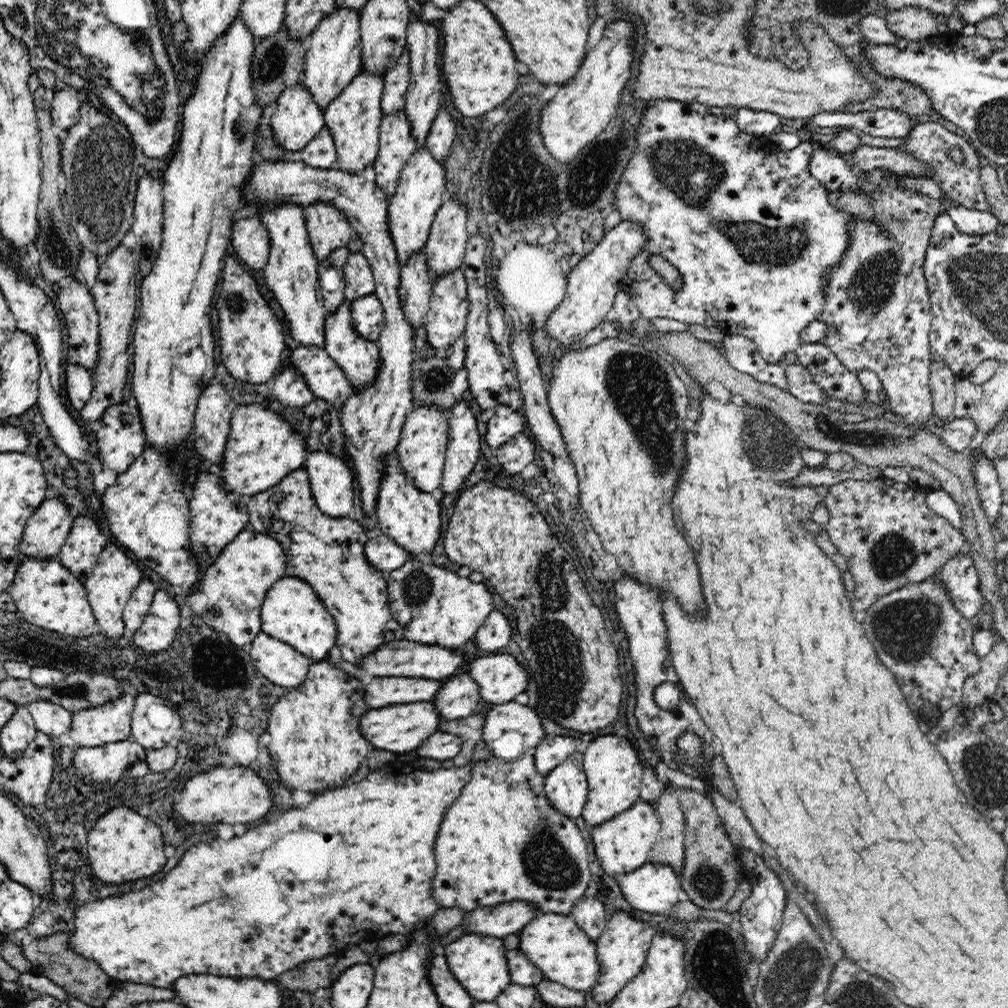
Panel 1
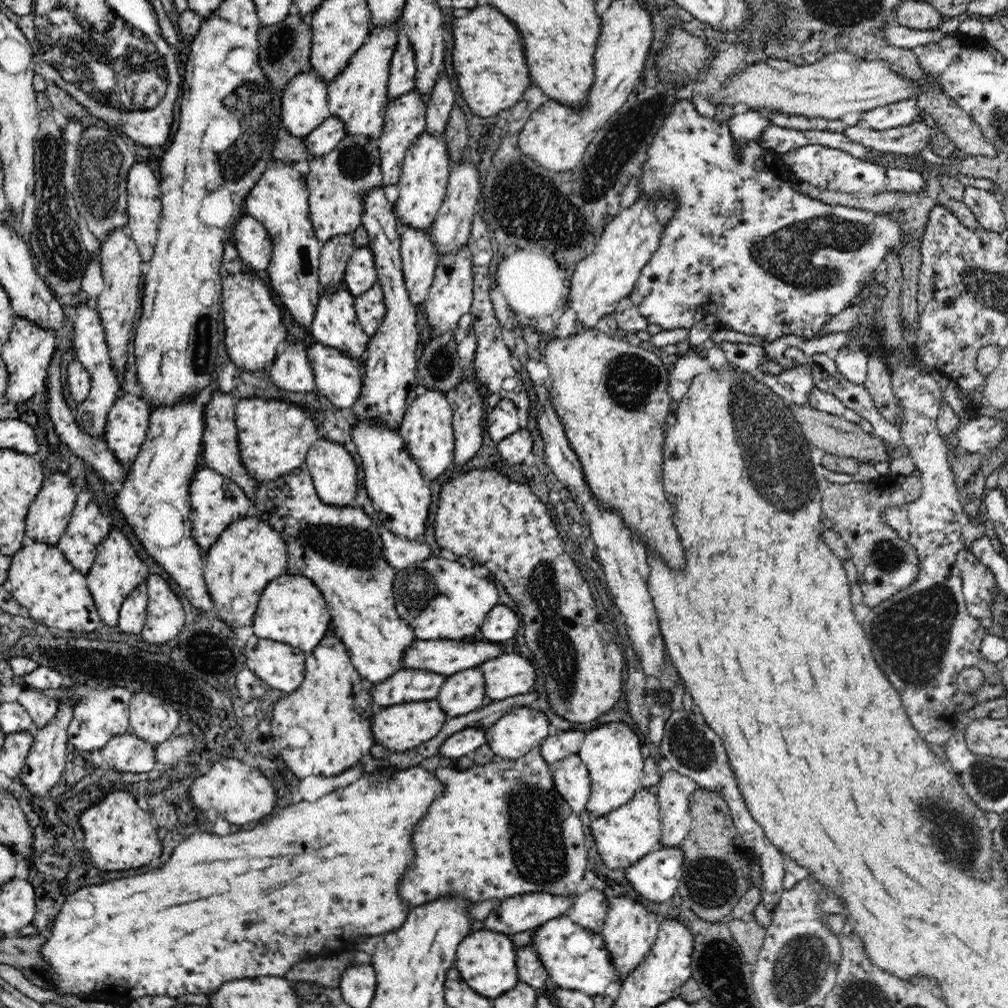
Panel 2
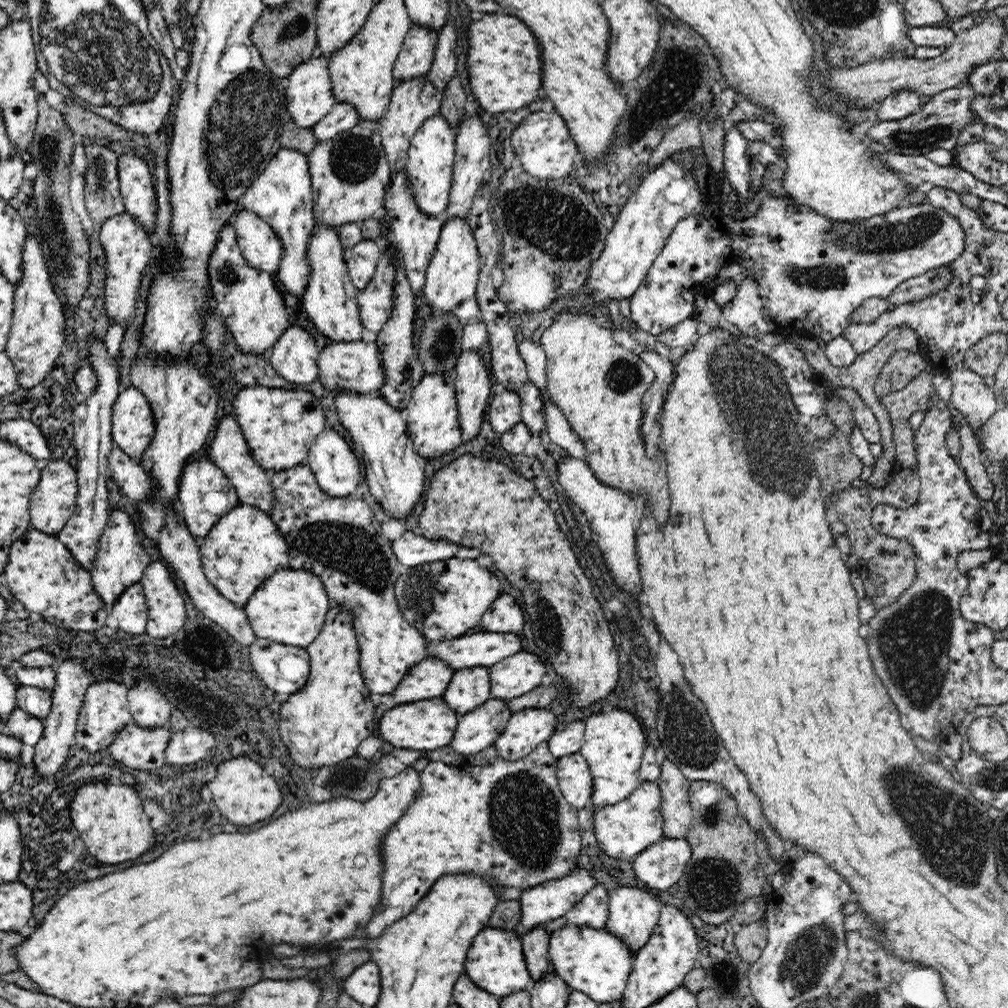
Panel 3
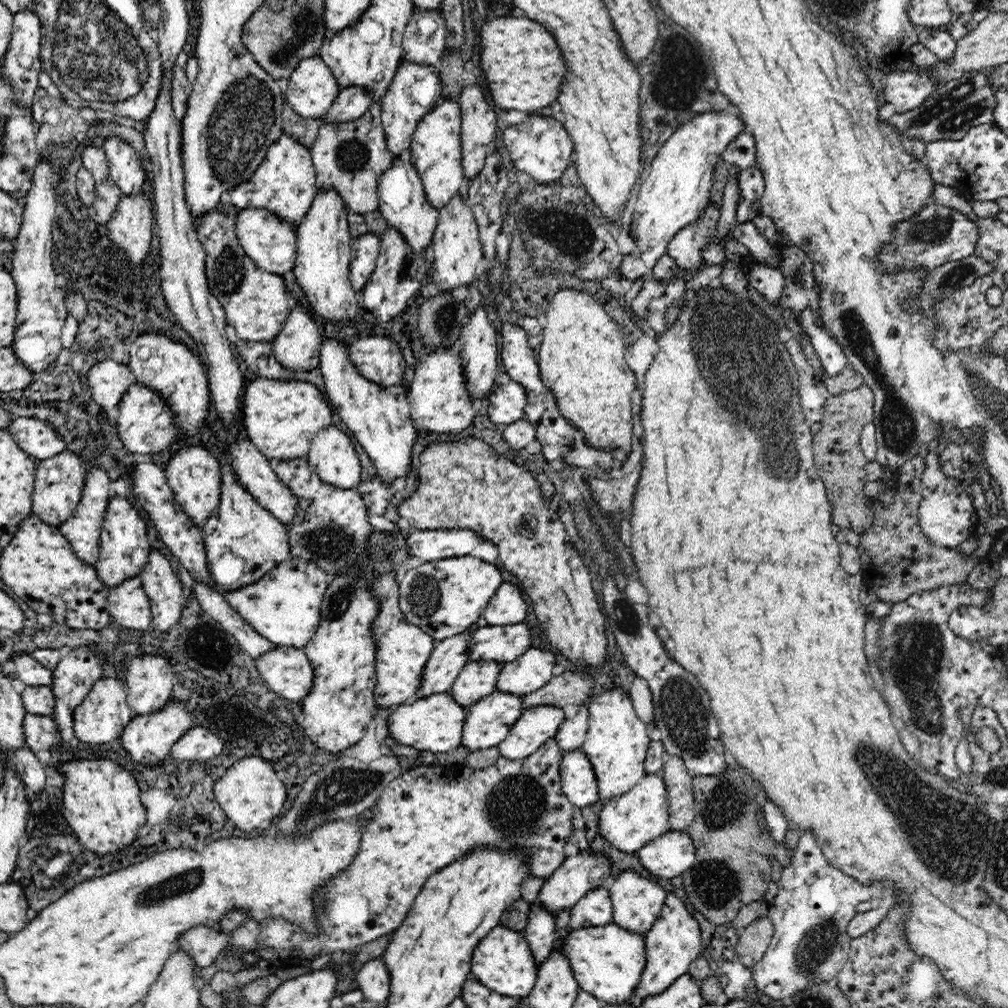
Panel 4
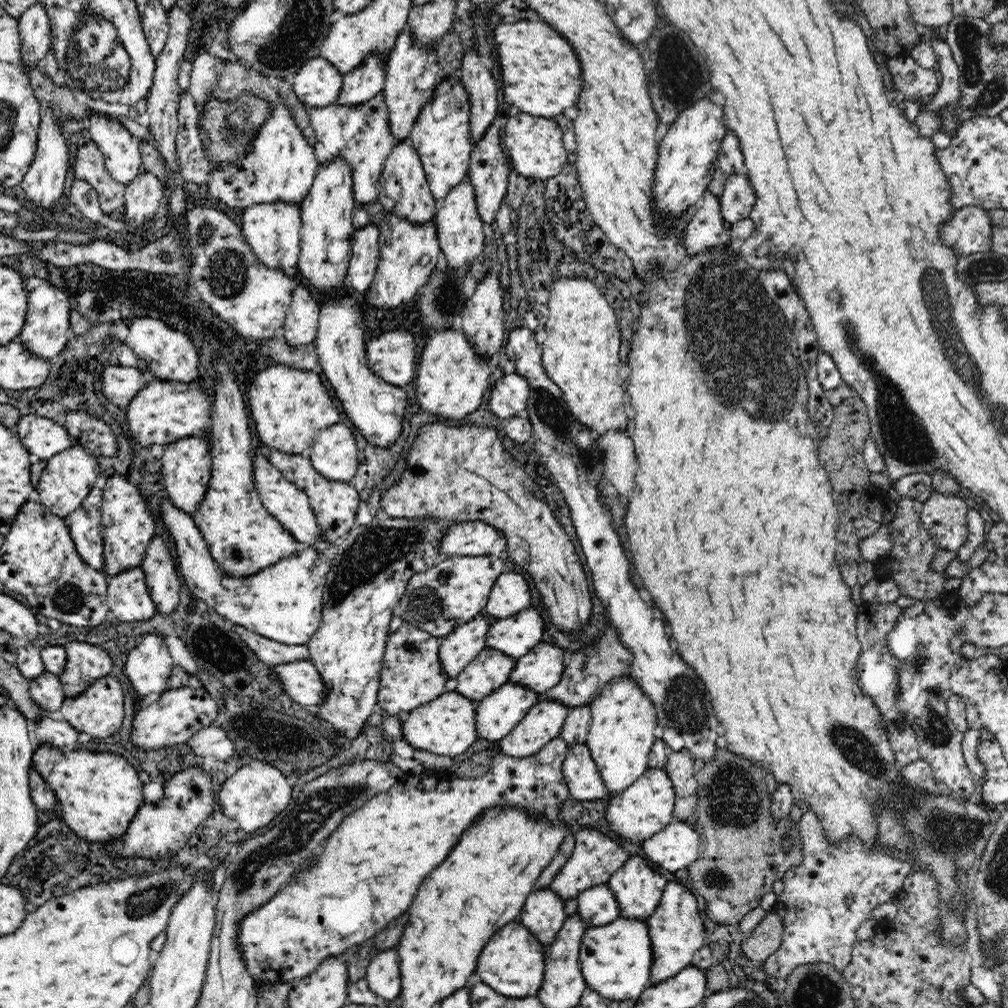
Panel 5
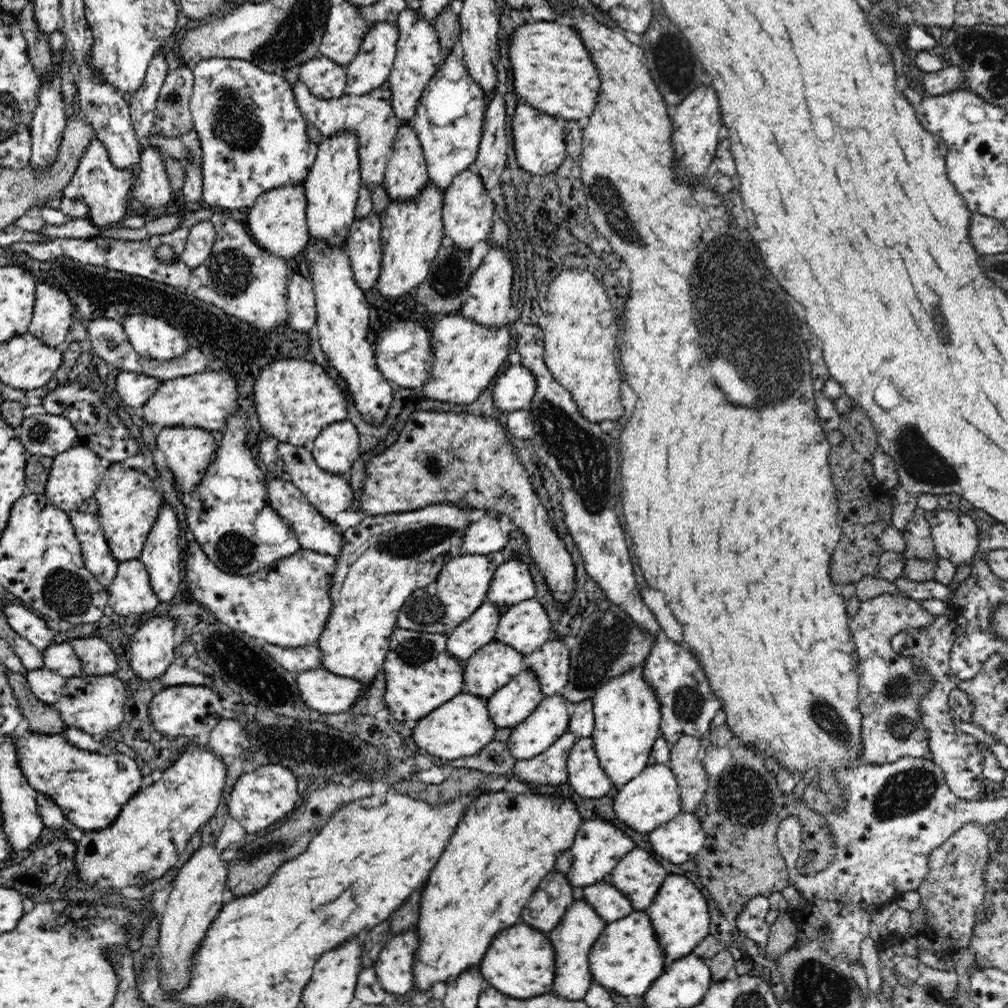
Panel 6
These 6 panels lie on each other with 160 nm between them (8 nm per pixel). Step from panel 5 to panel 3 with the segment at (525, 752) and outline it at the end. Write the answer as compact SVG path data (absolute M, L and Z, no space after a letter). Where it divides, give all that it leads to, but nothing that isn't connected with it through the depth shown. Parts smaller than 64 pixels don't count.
M527 708L515 712L509 719L503 733L495 740L495 747L500 757L514 761L528 756L541 742L549 738L560 727L556 714L550 708Z

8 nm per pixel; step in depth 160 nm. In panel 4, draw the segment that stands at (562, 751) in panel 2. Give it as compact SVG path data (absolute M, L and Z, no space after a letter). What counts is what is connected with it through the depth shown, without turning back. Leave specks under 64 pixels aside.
M582 705L573 718L567 718L555 734L558 746L564 751L580 749L584 744L589 727L589 710Z

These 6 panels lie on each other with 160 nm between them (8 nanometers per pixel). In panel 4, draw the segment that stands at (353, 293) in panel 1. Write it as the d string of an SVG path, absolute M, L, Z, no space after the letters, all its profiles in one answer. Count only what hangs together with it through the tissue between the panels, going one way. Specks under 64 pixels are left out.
M372 232L353 238L349 280L358 294L362 293L374 272L380 245L381 237Z

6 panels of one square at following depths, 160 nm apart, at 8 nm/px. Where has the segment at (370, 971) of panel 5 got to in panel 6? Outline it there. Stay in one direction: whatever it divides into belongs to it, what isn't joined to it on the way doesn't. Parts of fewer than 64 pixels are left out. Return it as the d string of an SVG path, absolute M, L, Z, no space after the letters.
M411 928L387 941L380 951L375 962L376 974L384 990L393 996L409 994L414 988L415 952L419 946L417 929Z

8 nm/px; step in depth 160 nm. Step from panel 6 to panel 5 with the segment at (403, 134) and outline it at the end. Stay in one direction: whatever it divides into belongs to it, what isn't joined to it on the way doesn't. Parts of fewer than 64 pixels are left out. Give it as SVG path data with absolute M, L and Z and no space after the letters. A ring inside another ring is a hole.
M408 138L397 140L395 148L385 163L380 183L382 183L382 188L379 199L388 212L399 215L402 219L408 219L410 223L426 223L430 219L435 218L436 208L434 206L436 204L434 202L436 202L436 199L430 190L426 172L424 171L422 161L420 161L418 151L416 151L416 148L414 148ZM390 178L396 178L396 182L400 186L400 192L398 192L396 200L390 198L388 196L388 190L386 190L386 184L388 184Z

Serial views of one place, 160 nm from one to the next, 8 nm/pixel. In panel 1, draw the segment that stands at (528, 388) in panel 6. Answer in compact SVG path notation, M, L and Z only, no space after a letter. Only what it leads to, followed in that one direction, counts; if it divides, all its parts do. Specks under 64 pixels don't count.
M509 405L495 407L486 417L486 442L494 451L524 430L521 411L514 411Z

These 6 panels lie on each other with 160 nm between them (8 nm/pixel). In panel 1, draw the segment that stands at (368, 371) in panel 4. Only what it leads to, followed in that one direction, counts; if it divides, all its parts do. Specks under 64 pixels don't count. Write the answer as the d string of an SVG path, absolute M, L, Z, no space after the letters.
M299 345L290 353L291 364L302 374L315 397L322 398L340 409L354 394L353 385L344 374L340 365L327 353L324 346Z

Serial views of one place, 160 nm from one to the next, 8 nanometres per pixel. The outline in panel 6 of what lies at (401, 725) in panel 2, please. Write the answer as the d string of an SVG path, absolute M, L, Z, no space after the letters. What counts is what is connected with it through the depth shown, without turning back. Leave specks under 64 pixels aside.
M465 692L421 718L417 726L413 728L414 732L410 734L414 736L414 742L420 746L420 749L432 754L436 761L448 762L450 760L451 762L478 754L484 746L494 741L497 729L488 710L488 700Z

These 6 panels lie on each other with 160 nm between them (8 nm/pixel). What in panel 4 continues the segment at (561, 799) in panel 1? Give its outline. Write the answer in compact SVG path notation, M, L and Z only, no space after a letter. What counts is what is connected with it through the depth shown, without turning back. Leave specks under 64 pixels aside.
M581 749L565 751L559 771L561 789L576 808L598 806L598 781L592 763Z

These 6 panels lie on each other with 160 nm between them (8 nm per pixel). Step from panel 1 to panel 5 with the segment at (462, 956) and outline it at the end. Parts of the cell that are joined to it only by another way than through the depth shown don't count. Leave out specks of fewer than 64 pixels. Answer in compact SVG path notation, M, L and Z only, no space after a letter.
M519 921L508 924L502 930L498 930L482 950L476 974L482 978L484 984L492 986L498 994L512 998L536 996L544 980L542 944Z

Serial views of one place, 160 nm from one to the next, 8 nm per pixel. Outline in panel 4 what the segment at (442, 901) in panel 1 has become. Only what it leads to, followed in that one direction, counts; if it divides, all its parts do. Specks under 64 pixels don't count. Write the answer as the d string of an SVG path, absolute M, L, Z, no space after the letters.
M555 738L548 739L536 752L529 754L526 758L510 760L505 756L500 755L493 766L486 768L486 770L472 770L467 767L459 767L455 771L447 769L442 765L438 764L435 766L416 766L409 771L406 771L399 778L388 784L387 788L383 790L383 793L376 800L374 806L371 806L364 814L361 816L362 824L362 842L356 850L356 856L352 858L352 862L348 866L344 866L346 870L342 870L336 878L332 878L330 882L318 886L312 894L310 894L310 899L312 899L312 905L316 909L316 923L317 932L308 933L304 927L296 925L295 922L290 922L287 918L282 918L281 916L272 916L272 918L264 918L260 920L259 927L260 933L258 933L258 942L256 942L255 951L258 951L259 957L262 960L268 962L268 966L273 966L277 968L279 965L291 965L292 963L303 963L304 964L320 964L324 960L328 959L336 953L344 953L352 950L357 950L361 945L372 942L395 931L402 925L404 918L408 914L409 909L412 908L414 900L416 900L418 892L422 890L424 882L430 874L434 874L438 870L442 870L444 866L452 864L452 862L458 860L458 858L463 857L464 854L470 853L470 850L476 848L476 846L491 846L492 848L499 848L499 850L506 850L506 848L527 848L531 855L529 856L529 874L530 876L545 876L549 877L561 864L564 862L564 844L566 840L570 838L572 834L572 824L570 824L570 818L574 814L575 807L567 799L564 791L561 789L560 783L560 766L563 759L562 750Z

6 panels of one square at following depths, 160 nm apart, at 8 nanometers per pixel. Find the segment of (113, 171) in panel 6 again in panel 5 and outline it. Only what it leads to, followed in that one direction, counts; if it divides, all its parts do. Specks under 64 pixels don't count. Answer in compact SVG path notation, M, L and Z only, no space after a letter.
M94 141L82 142L76 151L74 162L74 181L82 180L92 186L98 194L98 202L104 215L123 211L125 206L126 186L114 181L105 168L102 151Z

